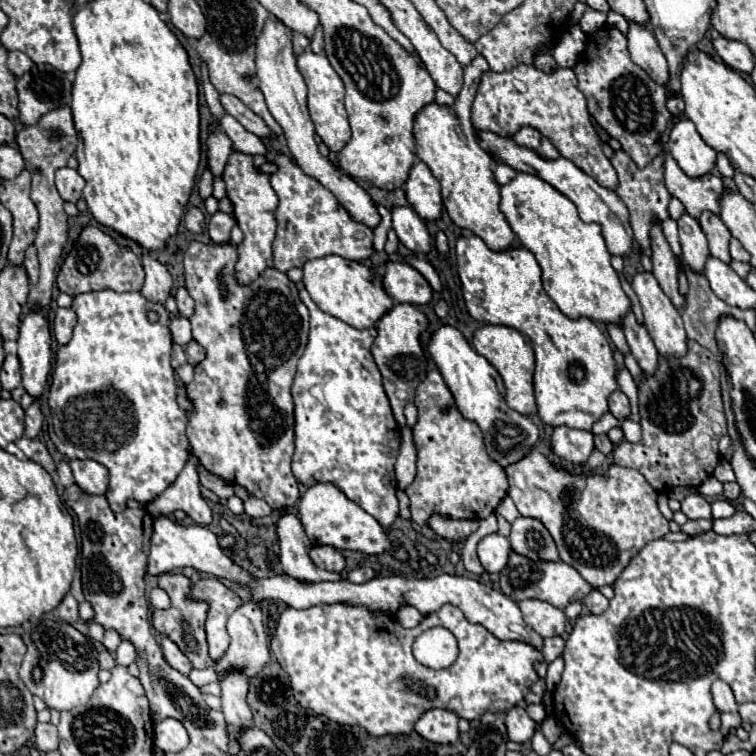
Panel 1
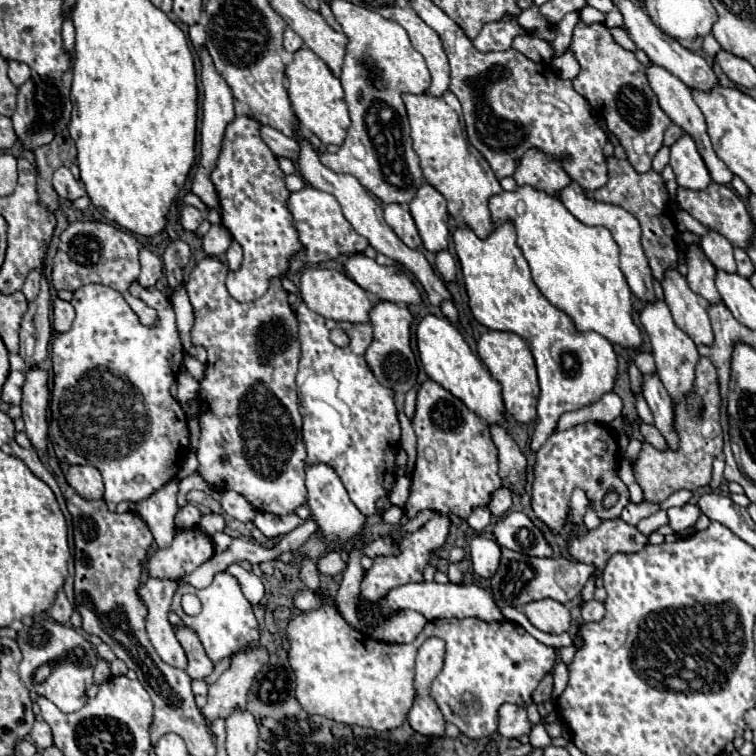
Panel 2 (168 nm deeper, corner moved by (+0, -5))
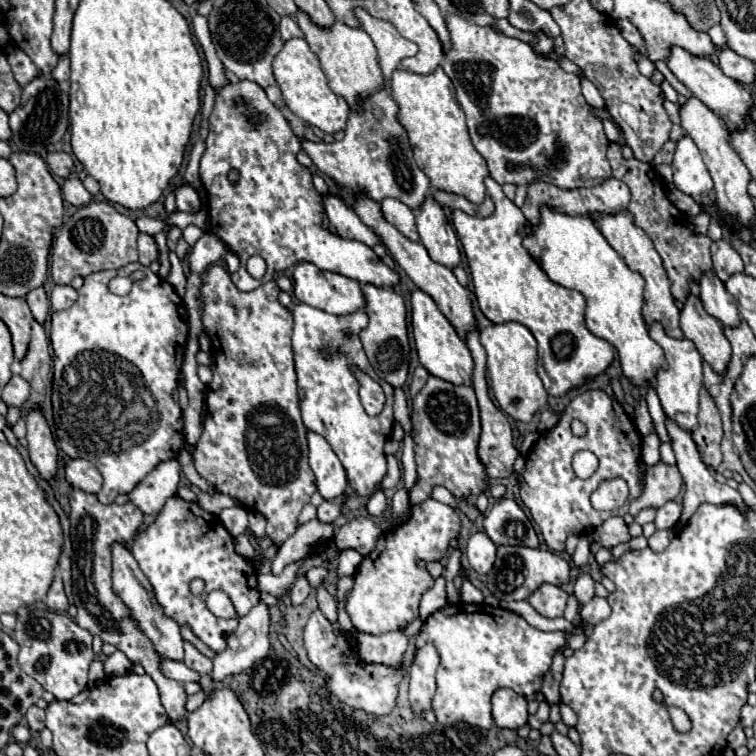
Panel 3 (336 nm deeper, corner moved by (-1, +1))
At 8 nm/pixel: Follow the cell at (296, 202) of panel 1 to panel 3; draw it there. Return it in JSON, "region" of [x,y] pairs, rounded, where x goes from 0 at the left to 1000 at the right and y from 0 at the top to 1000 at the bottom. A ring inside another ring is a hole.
{"region":[[[426,258],[426,274],[429,274],[429,282],[437,292],[437,298],[444,303],[444,308],[455,316],[468,316],[468,319],[476,319],[487,327],[495,327],[495,321],[500,321],[500,311],[487,303],[476,290],[474,284],[455,271],[452,263],[447,263],[444,258]]]}

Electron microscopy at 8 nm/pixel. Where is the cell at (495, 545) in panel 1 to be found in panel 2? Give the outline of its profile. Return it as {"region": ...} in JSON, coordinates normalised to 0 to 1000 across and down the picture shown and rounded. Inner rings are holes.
{"region":[[[631,708],[620,718],[620,737],[626,745],[626,755],[634,763],[649,763],[660,750],[663,724],[652,713]]]}

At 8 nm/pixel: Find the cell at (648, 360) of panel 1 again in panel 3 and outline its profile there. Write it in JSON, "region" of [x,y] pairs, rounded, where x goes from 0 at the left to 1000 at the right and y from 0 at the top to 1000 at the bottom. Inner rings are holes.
{"region":[[[881,552],[881,570],[884,570],[884,575],[886,575],[889,594],[892,594],[892,599],[894,599],[894,612],[897,612],[897,620],[899,620],[902,631],[905,631],[905,644],[907,644],[907,649],[905,649],[905,663],[902,663],[905,679],[902,679],[902,684],[899,684],[899,689],[897,689],[897,694],[894,694],[894,700],[899,700],[899,697],[915,684],[915,679],[918,679],[929,665],[971,668],[976,676],[987,679],[989,671],[987,671],[987,665],[981,663],[979,652],[976,652],[974,647],[963,644],[960,639],[950,639],[950,636],[939,628],[939,623],[934,620],[934,615],[926,610],[926,599],[923,599],[923,594],[921,594],[921,589],[918,589],[913,573],[905,570],[899,562],[894,562],[894,557],[889,557],[886,552]]]}

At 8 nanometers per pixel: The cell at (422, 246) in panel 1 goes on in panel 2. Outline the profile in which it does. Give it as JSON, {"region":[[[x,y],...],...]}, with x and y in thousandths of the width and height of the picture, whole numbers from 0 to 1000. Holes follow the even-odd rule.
{"region":[[[509,271],[507,276],[509,282],[509,292],[512,298],[525,308],[525,313],[544,329],[552,329],[557,324],[557,313],[554,306],[549,300],[549,292],[544,287],[544,282],[538,276],[533,276],[530,271]]]}

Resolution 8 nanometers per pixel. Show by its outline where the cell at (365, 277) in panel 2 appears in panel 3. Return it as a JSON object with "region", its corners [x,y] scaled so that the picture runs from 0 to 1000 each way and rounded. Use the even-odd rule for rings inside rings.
{"region":[[[310,107],[294,115],[286,126],[286,139],[278,152],[278,176],[272,184],[272,200],[265,213],[265,239],[275,253],[278,266],[278,306],[291,313],[304,332],[317,340],[317,356],[307,361],[307,372],[317,385],[336,385],[341,380],[341,369],[333,369],[325,358],[325,345],[333,337],[344,337],[354,358],[347,366],[347,374],[360,372],[362,361],[373,361],[384,351],[397,345],[410,345],[429,358],[442,358],[455,366],[471,369],[476,377],[492,374],[497,380],[521,380],[529,374],[529,364],[505,348],[505,343],[481,321],[452,316],[431,303],[426,303],[426,276],[423,276],[423,255],[413,245],[413,231],[405,221],[392,213],[397,200],[394,181],[386,176],[381,160],[370,149],[365,139],[360,139],[344,118],[344,112],[333,107]],[[312,224],[315,239],[307,242],[302,229]]]}

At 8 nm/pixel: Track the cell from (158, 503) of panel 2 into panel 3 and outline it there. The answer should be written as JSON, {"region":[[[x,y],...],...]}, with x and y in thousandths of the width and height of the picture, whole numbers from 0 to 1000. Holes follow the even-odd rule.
{"region":[[[233,607],[212,612],[175,652],[169,652],[172,663],[190,679],[190,681],[209,681],[217,671],[217,665],[233,655],[235,639],[238,639],[241,618]]]}

